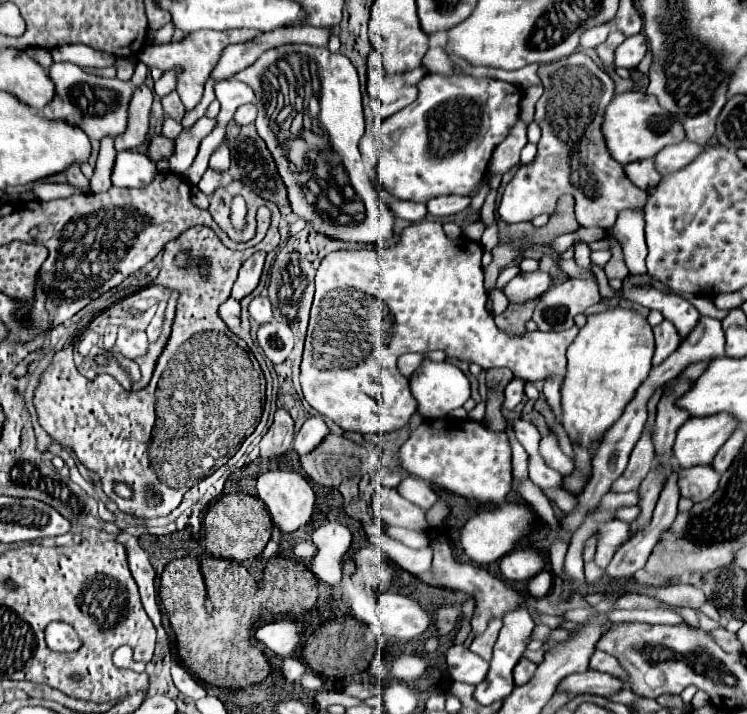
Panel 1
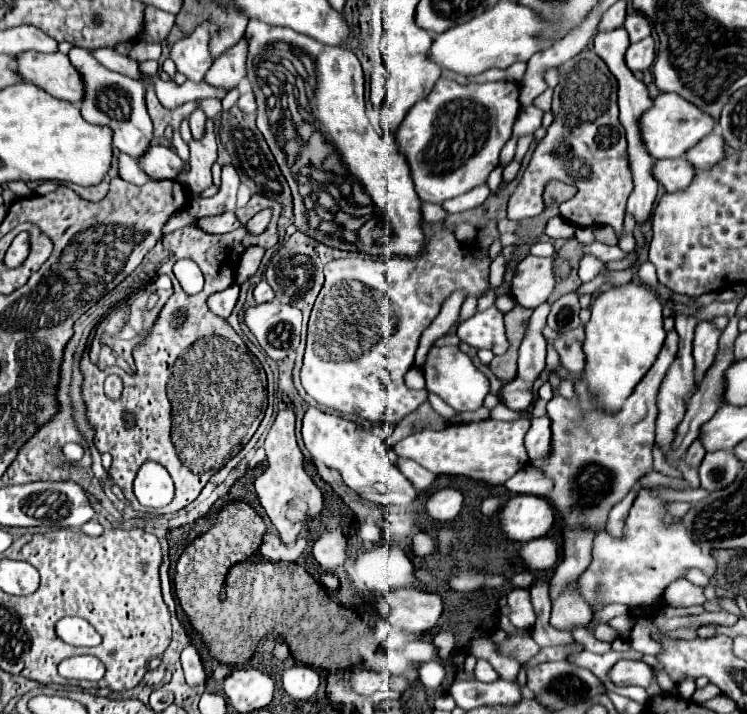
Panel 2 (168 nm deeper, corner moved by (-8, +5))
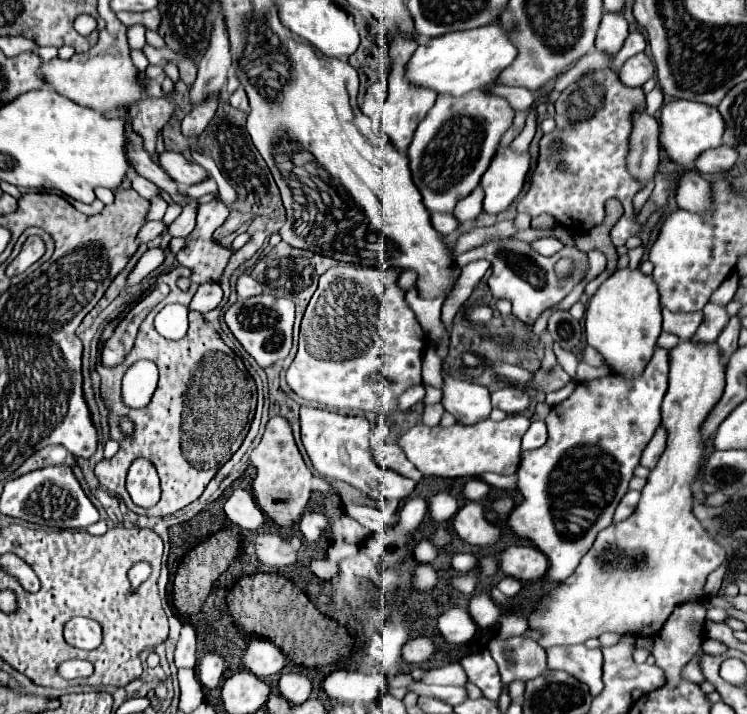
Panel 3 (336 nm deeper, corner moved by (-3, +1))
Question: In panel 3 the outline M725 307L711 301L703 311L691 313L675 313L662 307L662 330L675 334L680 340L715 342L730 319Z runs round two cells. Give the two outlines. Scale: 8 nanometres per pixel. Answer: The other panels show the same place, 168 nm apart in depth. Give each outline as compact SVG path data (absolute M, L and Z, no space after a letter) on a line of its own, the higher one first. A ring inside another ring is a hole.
M709 302L703 308L703 321L697 327L697 332L693 336L693 341L701 344L709 344L715 342L727 322L729 322L729 314L725 305Z
M662 307L662 330L675 334L680 340L692 339L702 321L703 311L675 313Z

